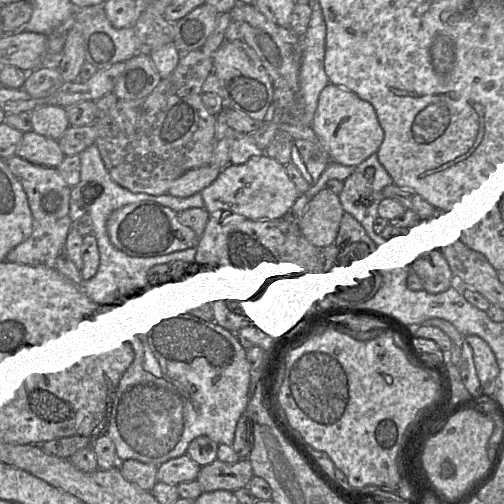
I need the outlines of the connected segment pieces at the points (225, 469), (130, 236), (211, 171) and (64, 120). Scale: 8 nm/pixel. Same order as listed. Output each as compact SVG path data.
M240 458L233 464L215 459L212 463L200 468L196 479L203 492L215 490L232 492L248 487L253 476L252 466L248 458Z
M153 201L128 204L111 213L107 220L107 232L111 243L132 257L156 257L196 248L199 238L183 225L177 212Z
M212 165L188 170L171 183L167 194L187 198L200 193L218 177L220 172L219 168Z
M42 106L31 112L32 131L58 141L69 128L66 108Z

